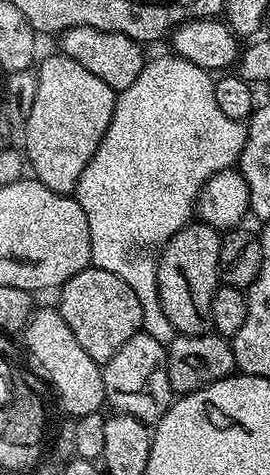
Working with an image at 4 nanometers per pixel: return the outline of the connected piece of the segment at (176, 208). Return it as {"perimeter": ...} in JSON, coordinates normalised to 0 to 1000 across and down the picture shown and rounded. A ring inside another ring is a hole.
{"perimeter":[[[619,114],[581,124],[552,122],[526,154],[511,154],[511,171],[433,198],[407,272],[393,272],[363,314],[304,356],[274,404],[281,429],[319,448],[337,560],[452,583],[452,592],[496,608],[511,642],[526,642],[530,703],[611,726],[633,722],[659,699],[630,684],[593,640],[581,539],[567,531],[715,459],[726,417],[763,381],[811,360],[878,349],[919,286],[919,269],[893,253],[837,246],[837,238],[807,229],[807,213],[793,213],[789,160],[733,145],[733,137],[704,137],[670,116]]]}

